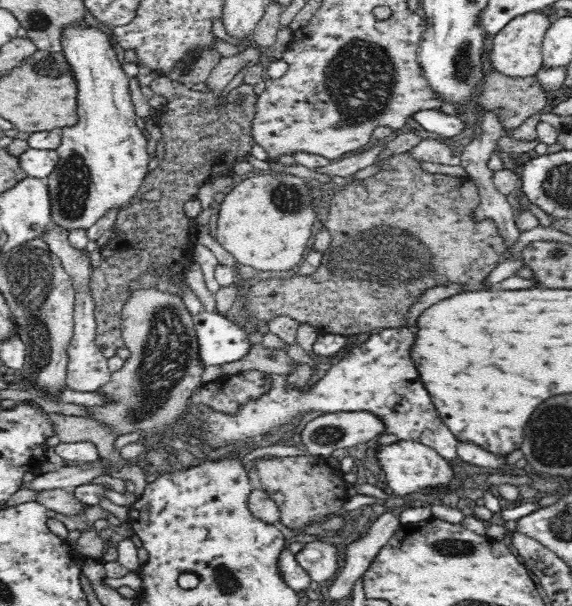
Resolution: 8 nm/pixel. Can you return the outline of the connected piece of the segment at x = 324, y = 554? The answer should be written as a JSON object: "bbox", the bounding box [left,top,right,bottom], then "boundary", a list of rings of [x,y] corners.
{"bbox":[294,541,338,582],"boundary":[[[313,541],[306,543],[294,554],[295,561],[303,568],[314,582],[329,582],[338,568],[336,549],[332,545]]]}

